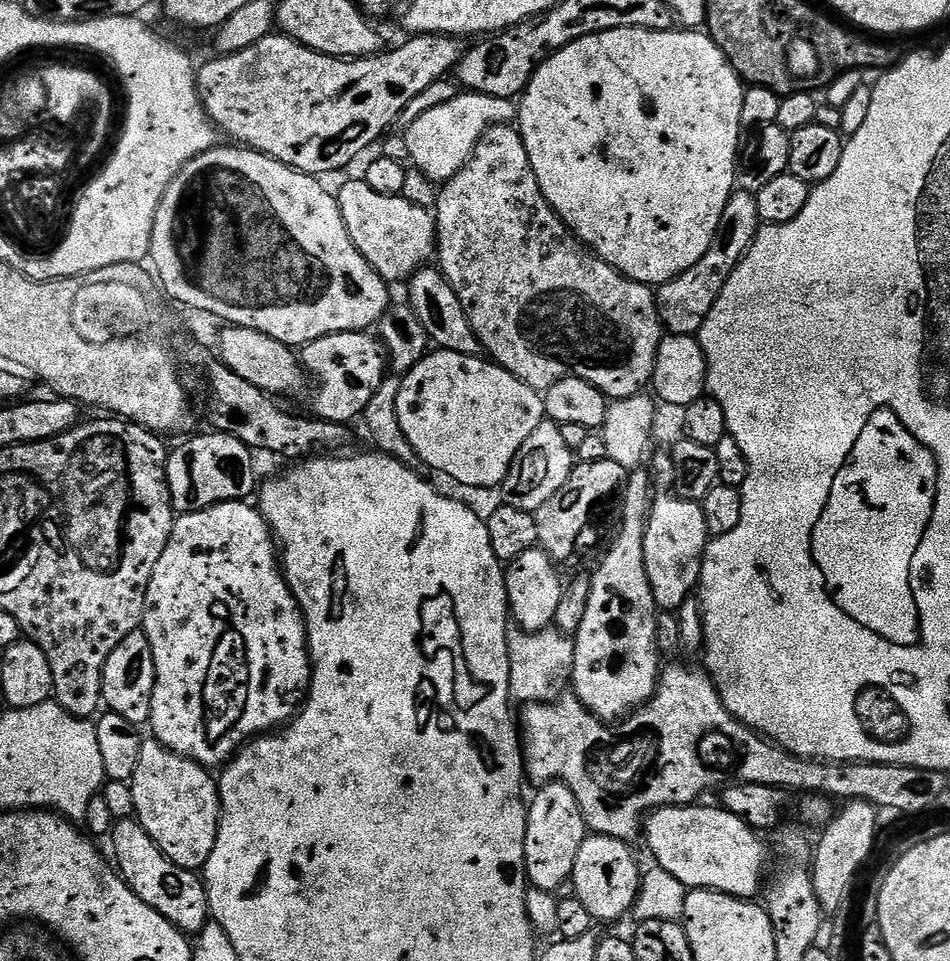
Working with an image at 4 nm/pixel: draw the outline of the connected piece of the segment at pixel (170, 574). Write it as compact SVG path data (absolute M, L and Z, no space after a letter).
M231 500L225 504L215 504L206 510L177 515L172 526L170 542L166 542L166 550L162 550L158 566L154 566L154 574L148 583L144 603L142 630L150 642L156 667L154 698L150 706L151 735L170 751L190 758L209 770L215 769L215 764L227 764L233 753L243 748L246 742L287 725L295 717L302 701L308 695L308 688L312 685L312 658L308 651L308 630L304 626L304 613L301 612L288 581L284 579L282 564L278 559L278 544L272 530L264 520L259 507L252 505L251 508L250 505L251 503L242 500Z

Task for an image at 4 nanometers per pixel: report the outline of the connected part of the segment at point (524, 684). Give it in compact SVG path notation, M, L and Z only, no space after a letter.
M519 626L509 627L508 657L510 658L509 697L517 705L543 704L557 695L556 687L560 684L560 675L567 673L572 666L575 639L569 633L553 626L540 632L527 632Z

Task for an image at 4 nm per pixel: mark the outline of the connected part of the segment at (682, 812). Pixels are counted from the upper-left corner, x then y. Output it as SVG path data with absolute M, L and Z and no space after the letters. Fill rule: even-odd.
M699 803L685 804L679 808L657 808L647 817L642 829L643 835L648 836L648 848L652 851L655 863L662 870L674 874L685 889L695 890L708 888L711 892L721 892L736 896L740 900L752 900L761 895L766 884L764 867L768 864L768 852L759 840L757 833L742 818L730 814L722 806L716 808L700 808Z

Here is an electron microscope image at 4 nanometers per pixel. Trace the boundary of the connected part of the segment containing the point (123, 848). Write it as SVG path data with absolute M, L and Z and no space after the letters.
M129 818L115 821L110 833L110 841L116 847L115 867L124 881L131 886L134 894L146 902L162 918L166 918L174 927L185 934L198 934L208 925L210 913L208 910L208 895L204 889L204 881L193 869L183 868L166 858L162 850L146 834L139 820Z

